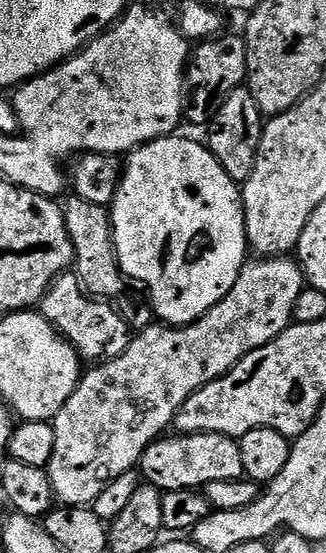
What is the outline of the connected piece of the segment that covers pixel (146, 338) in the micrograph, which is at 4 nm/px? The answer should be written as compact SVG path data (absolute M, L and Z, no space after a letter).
M283 256L246 259L245 265L241 268L239 278L235 278L235 286L231 286L229 293L215 306L211 306L211 310L207 310L207 314L203 314L203 318L199 318L193 324L184 326L166 326L160 322L153 322L150 328L143 329L138 336L136 333L130 339L127 350L123 354L119 354L119 358L109 360L106 364L90 367L77 383L75 394L71 394L71 398L67 398L63 410L59 410L59 414L54 416L51 421L55 430L55 450L47 471L51 478L54 497L62 505L70 508L89 506L92 505L95 498L99 498L99 494L103 494L105 485L110 484L115 478L119 478L119 474L134 471L140 465L141 455L149 449L149 445L154 440L158 439L166 431L166 429L164 430L165 427L168 429L172 425L173 419L177 417L177 411L183 406L183 402L187 402L187 398L191 394L195 394L200 388L206 388L210 382L217 380L220 376L226 376L240 360L247 358L247 354L267 346L267 342L279 338L279 334L283 334L283 330L287 330L289 325L294 323L295 302L299 302L299 294L306 286L305 276L301 272L301 265L297 263L296 259Z

